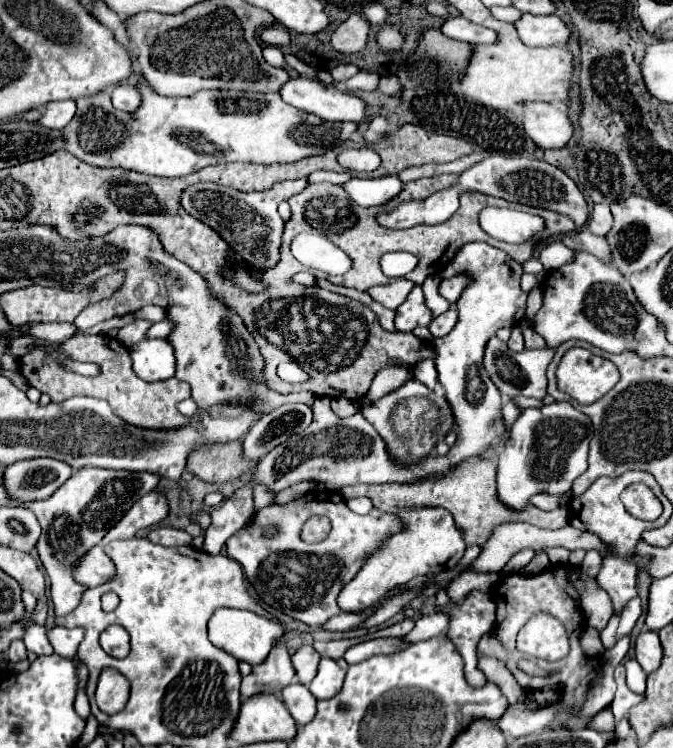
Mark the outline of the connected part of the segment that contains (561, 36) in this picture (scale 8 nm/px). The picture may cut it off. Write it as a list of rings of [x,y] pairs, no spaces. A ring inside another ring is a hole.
[[[523,13],[523,17],[515,23],[515,29],[519,33],[519,39],[529,47],[567,45],[571,37],[571,29],[557,15],[541,17],[541,15]]]

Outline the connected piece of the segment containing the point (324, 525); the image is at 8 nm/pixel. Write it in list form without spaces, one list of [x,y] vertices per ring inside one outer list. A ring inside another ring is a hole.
[[[311,516],[301,529],[301,539],[307,543],[323,541],[329,535],[330,529],[330,520],[326,516]]]

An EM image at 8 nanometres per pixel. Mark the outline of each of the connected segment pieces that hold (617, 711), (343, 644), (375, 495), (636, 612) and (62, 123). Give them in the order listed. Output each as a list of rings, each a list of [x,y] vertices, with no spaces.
[[[619,665],[615,669],[615,681],[617,681],[617,693],[615,693],[615,699],[611,703],[611,711],[615,715],[615,721],[621,721],[627,711],[639,703],[639,699],[643,699],[643,695],[637,695],[633,691],[629,691],[629,687],[625,685],[625,667]]]
[[[341,639],[341,641],[329,641],[329,643],[313,643],[315,651],[321,655],[321,657],[329,657],[329,659],[341,659],[343,653],[351,647],[359,643],[359,639]]]
[[[489,459],[461,463],[461,467],[457,467],[455,471],[451,471],[449,475],[445,475],[441,479],[425,479],[415,485],[397,485],[397,483],[395,485],[393,483],[353,485],[353,487],[341,487],[339,493],[345,499],[365,495],[373,501],[373,505],[377,509],[387,511],[387,513],[397,513],[401,509],[415,509],[415,507],[443,507],[453,515],[457,529],[465,537],[465,543],[479,545],[479,547],[483,547],[487,543],[487,539],[491,537],[493,529],[503,523],[529,523],[529,525],[535,525],[541,529],[561,529],[569,523],[567,509],[543,511],[543,509],[537,509],[531,505],[525,511],[517,513],[517,511],[509,511],[509,509],[501,507],[501,503],[497,503],[497,495],[495,495],[495,465]]]
[[[633,597],[633,599],[625,605],[625,611],[621,613],[621,629],[619,629],[617,637],[627,635],[627,633],[635,627],[635,623],[637,623],[639,617],[641,617],[641,599],[639,599],[639,597]]]
[[[74,101],[49,103],[49,105],[45,105],[45,113],[43,113],[39,123],[52,130],[61,130],[73,119],[76,109]]]

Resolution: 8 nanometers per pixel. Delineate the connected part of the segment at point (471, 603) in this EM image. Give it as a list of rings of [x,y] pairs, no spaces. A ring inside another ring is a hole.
[[[472,591],[461,605],[449,603],[443,611],[451,617],[449,639],[451,639],[451,643],[455,645],[455,649],[459,651],[459,655],[465,661],[467,683],[471,687],[483,687],[487,683],[487,677],[483,675],[483,671],[477,669],[477,643],[479,643],[481,635],[485,635],[493,627],[493,615],[495,615],[495,601],[493,601],[493,597],[489,593]]]

